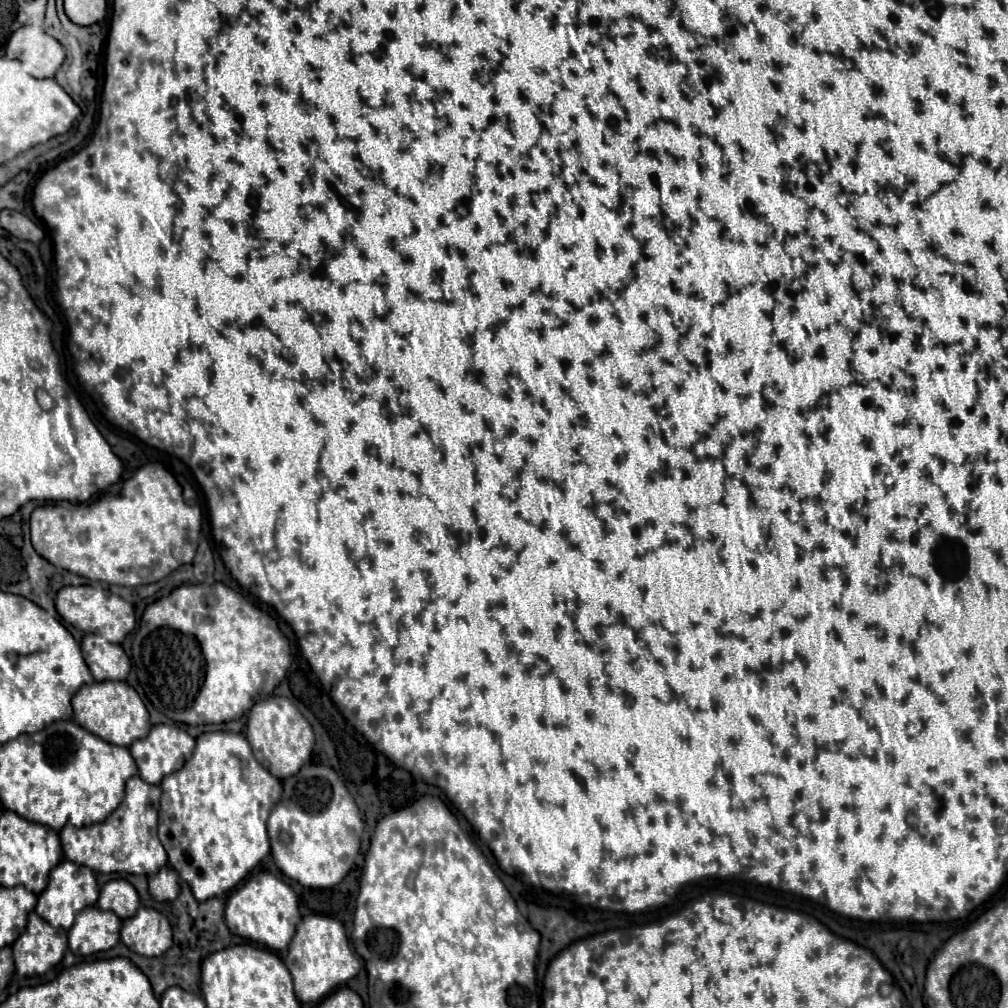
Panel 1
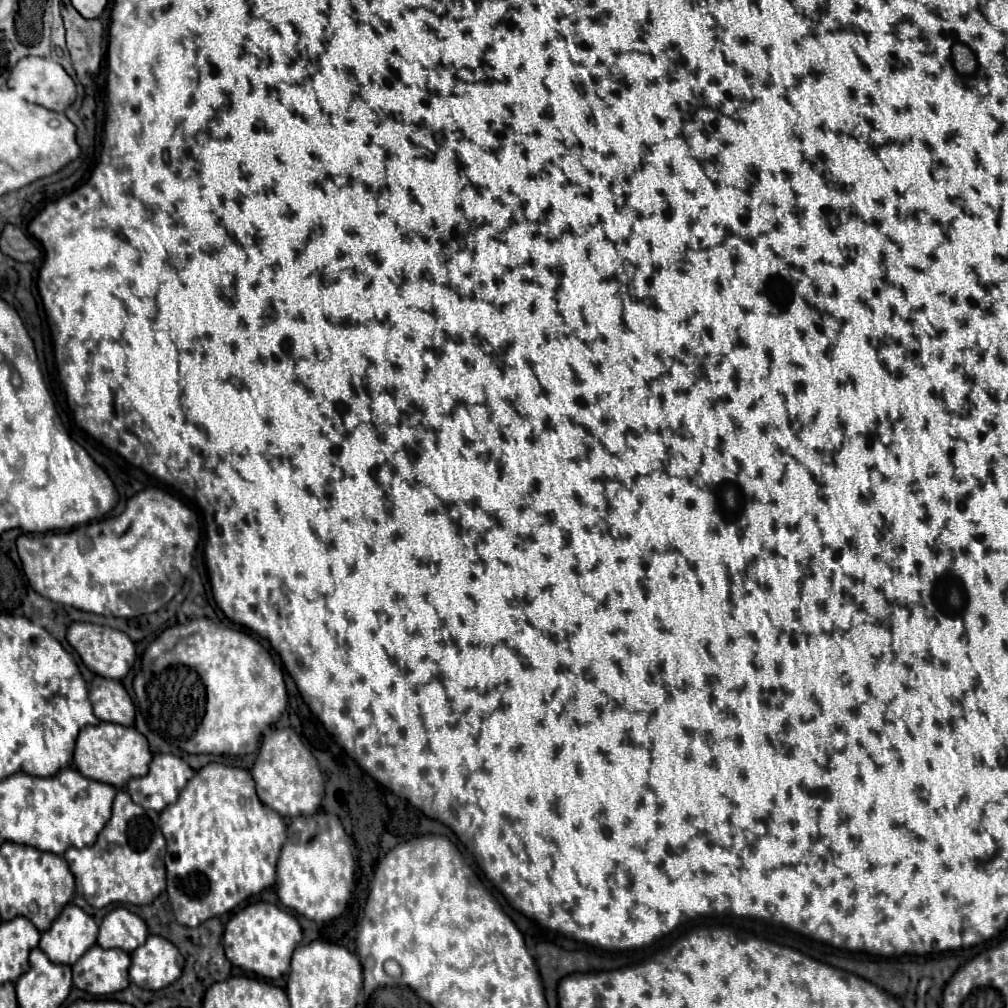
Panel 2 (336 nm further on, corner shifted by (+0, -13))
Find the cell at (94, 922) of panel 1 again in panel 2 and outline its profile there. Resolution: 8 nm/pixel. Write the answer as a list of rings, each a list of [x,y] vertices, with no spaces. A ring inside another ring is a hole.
[[[92,946],[74,966],[74,986],[92,994],[92,996],[106,996],[128,988],[128,966],[130,954],[112,948],[104,950],[100,946]]]

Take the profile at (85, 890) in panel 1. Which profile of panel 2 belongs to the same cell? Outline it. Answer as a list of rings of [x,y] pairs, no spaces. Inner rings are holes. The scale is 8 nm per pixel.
[[[68,904],[58,920],[40,938],[40,950],[52,958],[52,962],[72,966],[86,950],[96,944],[98,924],[74,904]]]

